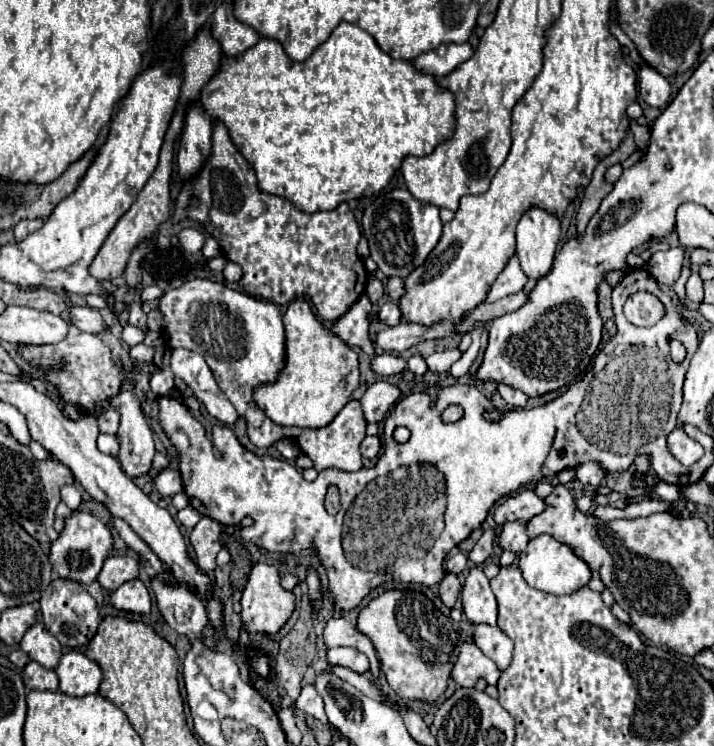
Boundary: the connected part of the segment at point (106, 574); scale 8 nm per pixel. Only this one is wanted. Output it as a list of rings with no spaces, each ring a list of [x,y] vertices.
[[[109,556],[97,576],[97,582],[107,590],[117,590],[121,584],[137,578],[139,562],[131,556]]]

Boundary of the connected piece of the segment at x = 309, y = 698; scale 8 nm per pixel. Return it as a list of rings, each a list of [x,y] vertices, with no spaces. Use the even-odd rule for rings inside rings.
[[[309,684],[309,686],[303,688],[303,692],[301,692],[299,700],[297,700],[297,708],[303,710],[303,712],[307,712],[307,714],[311,714],[311,716],[317,718],[317,720],[321,720],[321,724],[325,724],[329,730],[333,730],[333,726],[329,724],[329,720],[327,720],[327,716],[325,716],[323,700],[321,700],[321,696],[317,694],[317,690],[315,690],[313,684]]]

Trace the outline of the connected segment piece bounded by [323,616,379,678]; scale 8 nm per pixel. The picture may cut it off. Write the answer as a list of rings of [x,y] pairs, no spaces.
[[[335,616],[327,622],[323,638],[325,638],[325,644],[329,648],[333,648],[333,646],[353,646],[353,648],[361,650],[363,654],[367,654],[369,662],[371,662],[371,676],[379,678],[379,660],[377,660],[377,654],[375,654],[371,640],[365,634],[361,634],[355,626],[351,626],[343,616]]]

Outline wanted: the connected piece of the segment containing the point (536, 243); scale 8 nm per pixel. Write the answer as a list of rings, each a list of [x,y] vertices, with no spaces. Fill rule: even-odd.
[[[541,208],[529,210],[517,224],[517,256],[529,280],[543,278],[553,264],[561,224]]]

